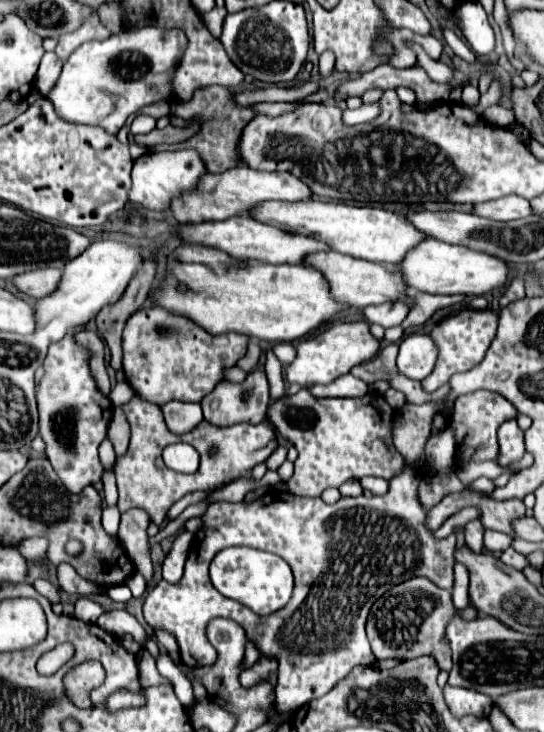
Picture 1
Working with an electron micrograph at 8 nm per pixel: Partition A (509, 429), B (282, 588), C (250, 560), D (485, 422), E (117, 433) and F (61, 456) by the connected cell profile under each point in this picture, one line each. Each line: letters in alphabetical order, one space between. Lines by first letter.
A
B C
D
E
F

